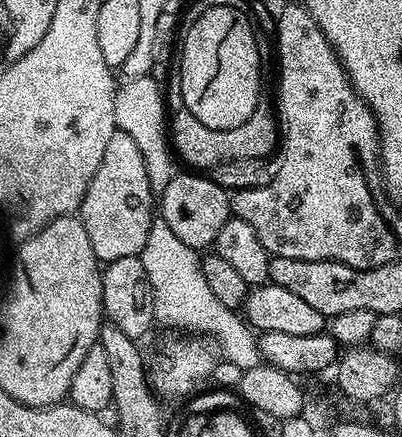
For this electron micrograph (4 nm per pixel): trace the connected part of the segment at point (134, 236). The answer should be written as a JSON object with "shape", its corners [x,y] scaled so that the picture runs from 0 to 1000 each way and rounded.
{"shape":[[[289,297],[281,316],[271,316],[271,334],[261,334],[261,362],[251,362],[251,380],[241,380],[241,398],[231,398],[231,416],[221,416],[221,435],[211,435],[206,467],[192,487],[221,535],[221,554],[231,554],[231,581],[241,581],[249,600],[346,586],[353,579],[361,545],[376,524],[376,476],[381,485],[381,442],[371,398],[361,394],[361,362],[321,307]]]}

